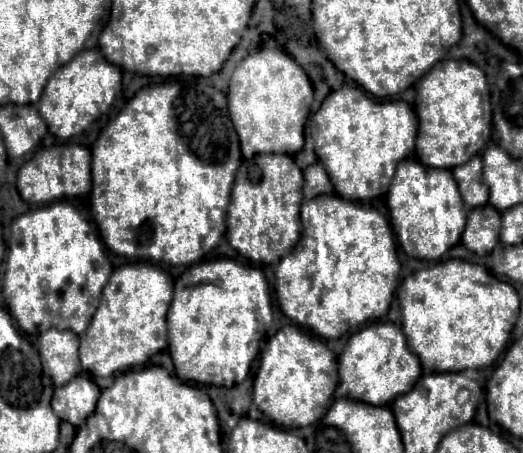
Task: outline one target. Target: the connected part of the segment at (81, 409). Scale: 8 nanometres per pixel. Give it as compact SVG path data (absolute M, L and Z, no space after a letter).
M76 376L68 384L56 388L52 410L62 422L78 426L88 416L92 416L98 398L100 398L100 388L90 378Z

